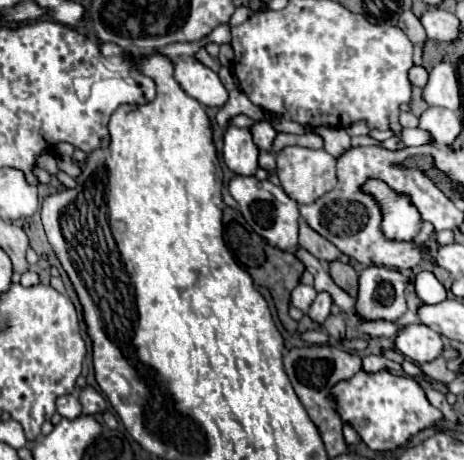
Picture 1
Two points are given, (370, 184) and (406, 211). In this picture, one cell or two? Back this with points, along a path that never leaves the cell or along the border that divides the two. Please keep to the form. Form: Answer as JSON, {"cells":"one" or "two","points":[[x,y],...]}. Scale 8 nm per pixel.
{"cells":"one","points":[[389,199]]}

